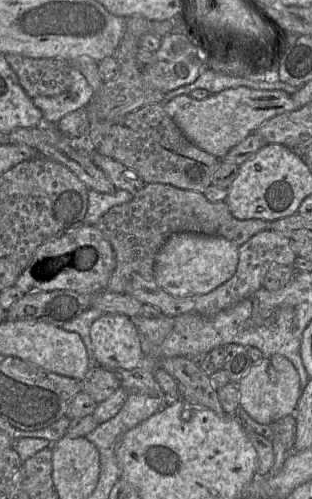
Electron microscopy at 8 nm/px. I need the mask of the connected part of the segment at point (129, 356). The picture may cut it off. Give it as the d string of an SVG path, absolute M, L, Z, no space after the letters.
M103 314L90 328L95 361L108 370L143 366L140 334L133 320L121 314Z

